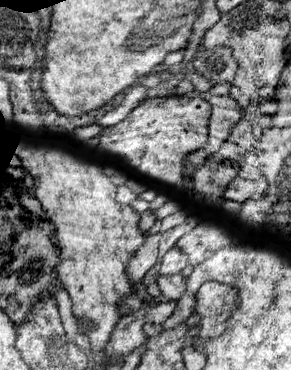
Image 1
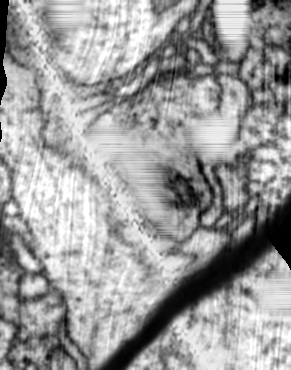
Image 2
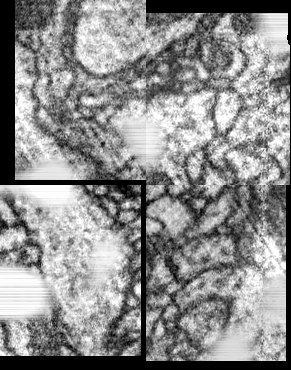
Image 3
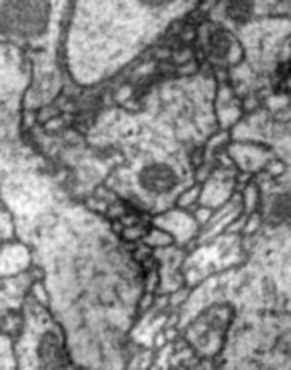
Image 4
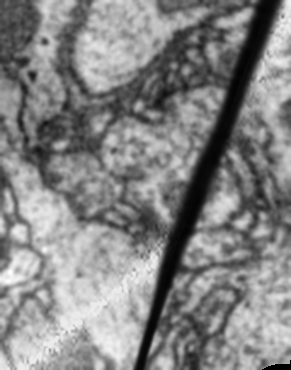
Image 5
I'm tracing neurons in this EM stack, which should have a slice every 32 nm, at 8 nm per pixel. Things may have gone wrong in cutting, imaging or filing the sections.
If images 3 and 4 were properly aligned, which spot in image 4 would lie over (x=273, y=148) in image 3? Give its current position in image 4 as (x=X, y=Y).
(x=277, y=148)

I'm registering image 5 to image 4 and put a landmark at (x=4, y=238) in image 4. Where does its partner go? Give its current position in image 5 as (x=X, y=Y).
(x=18, y=249)

